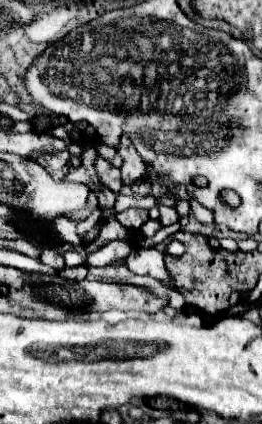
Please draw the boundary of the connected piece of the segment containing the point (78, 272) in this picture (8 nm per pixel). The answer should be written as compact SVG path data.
M81 264L81 266L75 266L75 268L63 268L63 270L59 270L59 276L75 280L75 282L81 282L87 276L87 266Z

